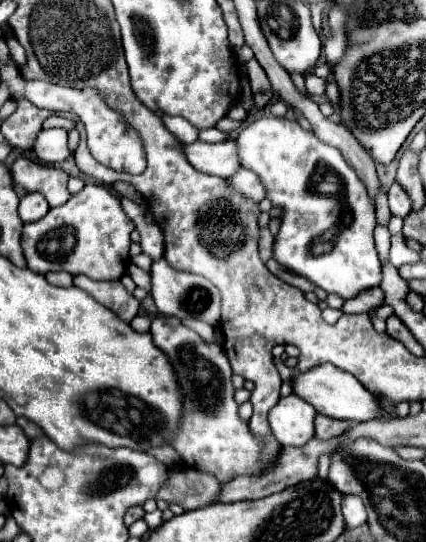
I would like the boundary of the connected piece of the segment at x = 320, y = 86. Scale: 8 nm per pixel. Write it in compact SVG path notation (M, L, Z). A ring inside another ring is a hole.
M307 73L307 75L305 75L305 85L307 85L307 91L309 91L311 97L319 97L319 95L325 95L327 79L317 77L315 73Z

